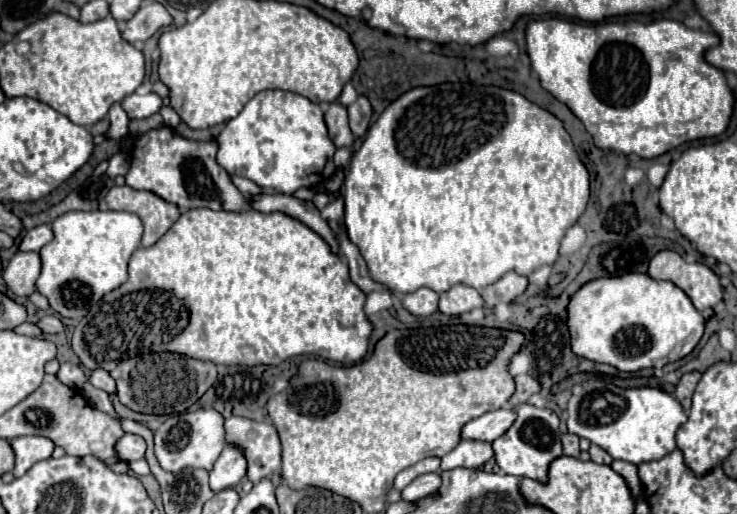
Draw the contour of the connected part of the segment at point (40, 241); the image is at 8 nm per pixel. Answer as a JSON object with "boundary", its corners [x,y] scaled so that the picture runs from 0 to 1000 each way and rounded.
{"boundary":[[[66,438],[45,442],[45,446],[34,449],[34,457],[28,461],[26,488],[53,488],[69,465],[72,465],[72,457],[69,457],[69,442]]]}

